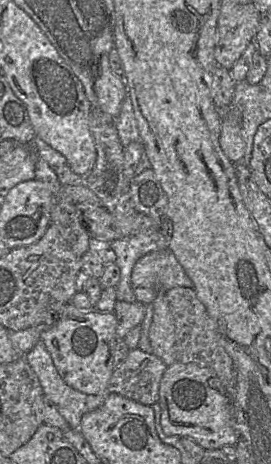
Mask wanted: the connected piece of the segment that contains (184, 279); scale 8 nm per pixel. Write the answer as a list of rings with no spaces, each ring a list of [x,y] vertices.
[[[168,248],[153,251],[142,256],[135,263],[132,269],[130,282],[136,301],[146,305],[145,316],[140,325],[141,336],[138,343],[138,348],[147,354],[152,354],[152,347],[149,341],[149,329],[153,317],[152,302],[159,293],[166,293],[173,287],[181,286],[186,288],[193,288],[193,282],[187,276],[174,254]]]

